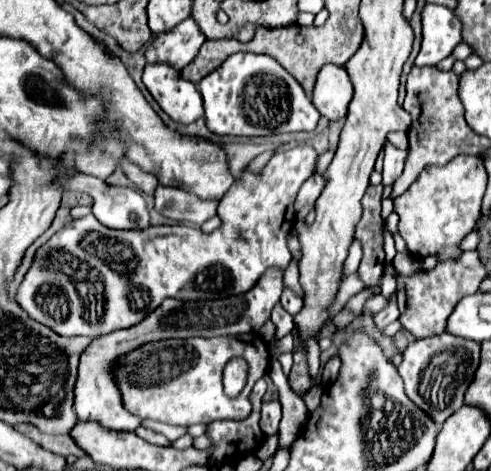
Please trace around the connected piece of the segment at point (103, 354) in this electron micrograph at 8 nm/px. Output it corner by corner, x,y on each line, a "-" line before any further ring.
268,269
258,279
258,283
244,295
232,295
232,297
214,299
214,301
166,299
156,311
152,311
140,323
94,339
80,357
78,381
76,381
76,389
74,389
74,395
76,395
74,409
78,413
78,419
100,423
102,427
108,427
110,431
134,431
136,427
140,427
142,419
124,411
118,387
112,379
112,367
120,355
140,347
142,343
160,341
160,339
220,337
220,335
238,335
238,333
260,331
260,327
266,323
266,319
270,319
272,307
280,301
280,295
282,295
282,271

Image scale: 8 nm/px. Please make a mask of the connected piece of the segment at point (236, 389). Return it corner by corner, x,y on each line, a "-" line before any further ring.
232,359
224,369
224,393
236,397
246,385
246,363
244,359

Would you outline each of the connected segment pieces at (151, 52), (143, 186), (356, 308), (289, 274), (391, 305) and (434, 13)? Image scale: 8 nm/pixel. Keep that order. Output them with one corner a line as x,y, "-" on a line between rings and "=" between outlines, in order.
192,19
178,23
174,29
158,33
146,49
146,63
168,63
174,69
186,67
198,53
206,37
200,33
=
120,159
120,167
118,167
118,169
122,169
124,175
126,175
144,195
148,195
148,197
154,195
154,191
156,191
156,187
158,187
158,181
156,181
154,175
148,175
148,173
144,173
144,171
140,171
140,169
138,169
134,163
130,163
128,159
=
376,285
376,287
372,287
372,289
360,291
360,293
356,293
354,297
350,297
350,299
348,299
348,303
344,305
344,309
346,309
346,311
350,311
350,313
354,313
354,315
360,315
360,313
362,313
362,305
364,305
364,301
366,301
368,297
376,295
376,293
380,293
380,287
378,287
378,285
=
291,260
290,264
284,271
283,284
286,289
291,289
301,297
303,296
303,291
299,283
299,268
298,264
295,264
294,260
=
392,293
392,295
388,297
388,305
386,305
380,313
374,315
374,321
376,321
376,325
378,325
380,329
384,329
384,327
390,325
392,321
396,321
398,315
400,315
400,311
398,311
398,305
396,305
396,293
=
426,3
422,9
422,47
414,65
436,65
448,57
462,39
460,31
460,19
448,7

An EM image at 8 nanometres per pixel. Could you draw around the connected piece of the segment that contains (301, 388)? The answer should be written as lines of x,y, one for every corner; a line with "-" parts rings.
300,349
300,351
294,353
294,365
292,365
288,383
290,383
290,387
292,387
298,395
302,395
302,393
312,385
312,379
310,379
310,373
308,373
306,349

